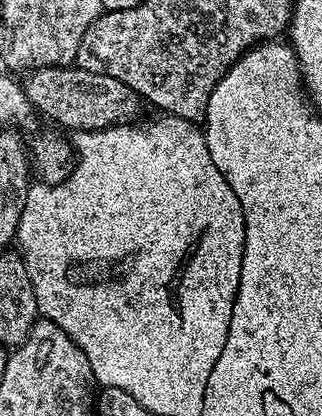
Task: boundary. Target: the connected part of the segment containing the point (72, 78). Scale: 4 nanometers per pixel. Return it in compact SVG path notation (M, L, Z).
M47 66L31 71L22 85L33 111L45 114L52 122L65 126L68 132L101 130L133 121L140 110L141 99L132 87L122 84L105 74L86 72L70 66Z

